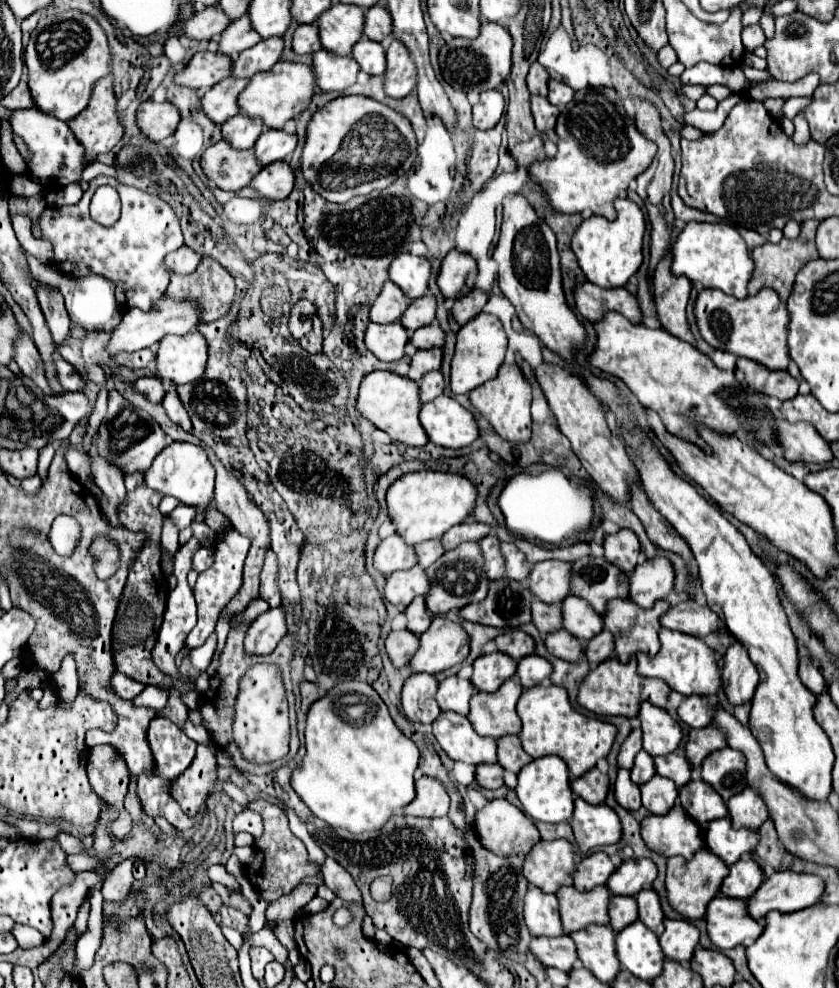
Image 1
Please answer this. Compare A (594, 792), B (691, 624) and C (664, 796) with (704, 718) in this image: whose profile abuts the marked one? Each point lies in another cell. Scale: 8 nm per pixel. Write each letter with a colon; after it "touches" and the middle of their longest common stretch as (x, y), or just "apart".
A: apart
B: apart
C: apart

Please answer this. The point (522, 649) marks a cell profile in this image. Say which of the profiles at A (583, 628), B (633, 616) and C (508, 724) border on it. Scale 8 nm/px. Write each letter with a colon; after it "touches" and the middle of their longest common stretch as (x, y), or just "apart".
A: apart
B: apart
C: apart

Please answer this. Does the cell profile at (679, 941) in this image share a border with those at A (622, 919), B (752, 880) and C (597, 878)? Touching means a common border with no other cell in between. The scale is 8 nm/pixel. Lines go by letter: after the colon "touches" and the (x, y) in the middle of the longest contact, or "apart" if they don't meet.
A: apart
B: apart
C: apart

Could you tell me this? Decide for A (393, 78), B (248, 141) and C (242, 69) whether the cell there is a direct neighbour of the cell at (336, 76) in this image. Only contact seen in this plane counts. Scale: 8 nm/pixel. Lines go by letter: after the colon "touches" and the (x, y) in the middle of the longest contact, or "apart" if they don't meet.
A: apart
B: apart
C: apart

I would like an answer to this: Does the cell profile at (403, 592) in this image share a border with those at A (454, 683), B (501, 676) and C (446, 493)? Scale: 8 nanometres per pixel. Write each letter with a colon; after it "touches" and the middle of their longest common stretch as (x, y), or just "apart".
A: apart
B: apart
C: apart

